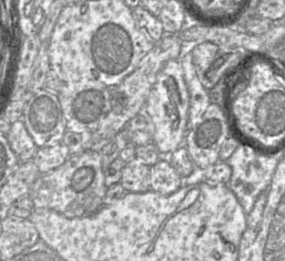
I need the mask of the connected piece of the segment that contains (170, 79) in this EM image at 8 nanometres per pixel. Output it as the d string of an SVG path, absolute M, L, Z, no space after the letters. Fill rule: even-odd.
M170 60L159 72L143 112L145 112L154 128L152 143L163 157L180 148L183 144L189 118L190 96L184 79L184 71L179 60Z

